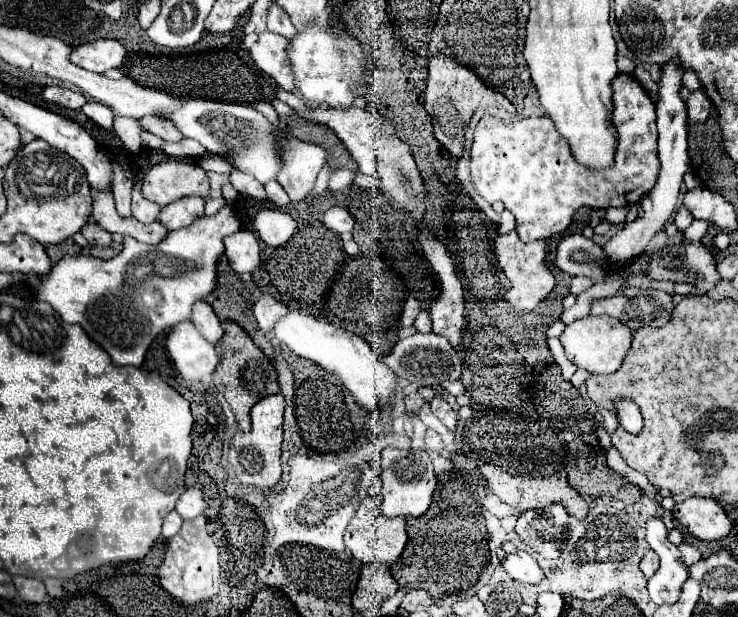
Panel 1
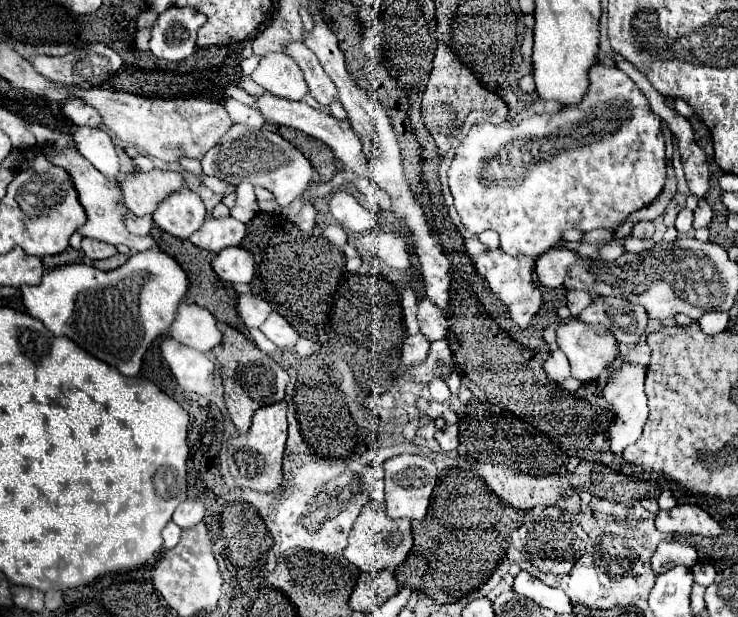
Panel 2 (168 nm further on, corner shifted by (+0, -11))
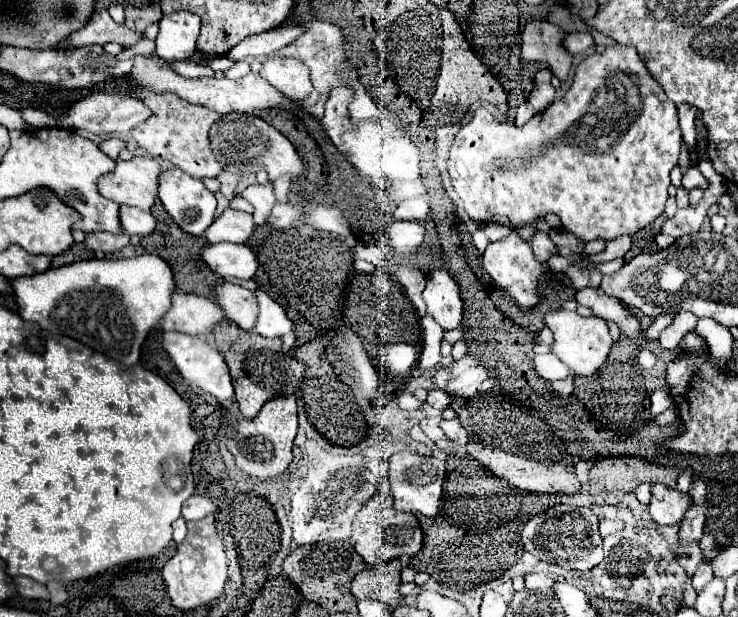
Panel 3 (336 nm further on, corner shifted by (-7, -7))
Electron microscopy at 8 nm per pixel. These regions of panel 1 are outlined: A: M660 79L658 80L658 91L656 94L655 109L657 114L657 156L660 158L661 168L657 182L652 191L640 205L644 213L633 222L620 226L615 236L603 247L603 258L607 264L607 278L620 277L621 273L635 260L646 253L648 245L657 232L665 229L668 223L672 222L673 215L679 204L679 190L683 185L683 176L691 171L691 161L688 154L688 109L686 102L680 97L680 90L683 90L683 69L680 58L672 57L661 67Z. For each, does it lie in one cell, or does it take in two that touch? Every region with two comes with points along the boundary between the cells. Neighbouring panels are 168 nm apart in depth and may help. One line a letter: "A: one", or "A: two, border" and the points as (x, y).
A: one

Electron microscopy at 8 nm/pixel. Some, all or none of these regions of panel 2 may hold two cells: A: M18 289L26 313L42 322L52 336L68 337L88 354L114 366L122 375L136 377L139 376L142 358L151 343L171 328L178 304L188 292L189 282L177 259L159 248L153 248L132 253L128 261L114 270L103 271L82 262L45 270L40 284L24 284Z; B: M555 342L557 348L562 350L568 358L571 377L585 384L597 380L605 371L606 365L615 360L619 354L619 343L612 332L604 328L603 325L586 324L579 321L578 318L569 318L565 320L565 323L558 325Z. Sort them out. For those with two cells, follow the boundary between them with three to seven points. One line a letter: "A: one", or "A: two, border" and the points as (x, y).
A: one
B: one

